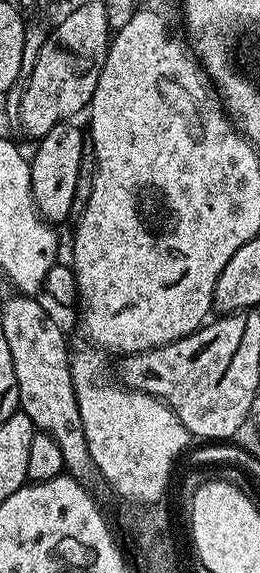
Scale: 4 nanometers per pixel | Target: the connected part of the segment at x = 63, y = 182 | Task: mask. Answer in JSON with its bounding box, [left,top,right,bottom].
[31,123,86,223]

